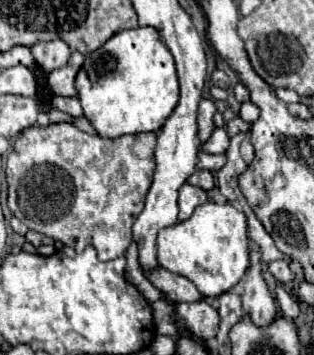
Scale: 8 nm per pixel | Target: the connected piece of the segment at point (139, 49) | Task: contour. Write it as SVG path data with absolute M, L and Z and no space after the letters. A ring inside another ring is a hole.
M154 27L118 31L100 49L88 53L76 75L76 89L84 117L100 137L160 131L178 103L174 59Z

